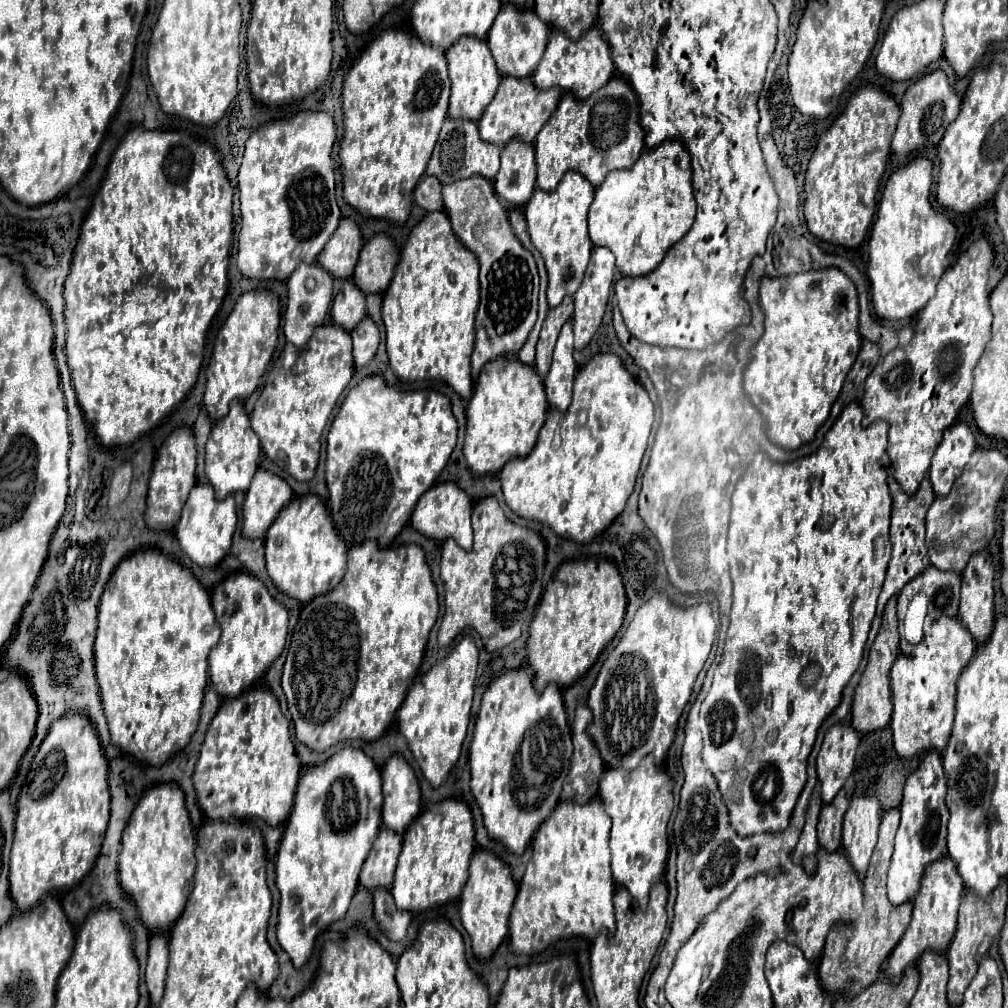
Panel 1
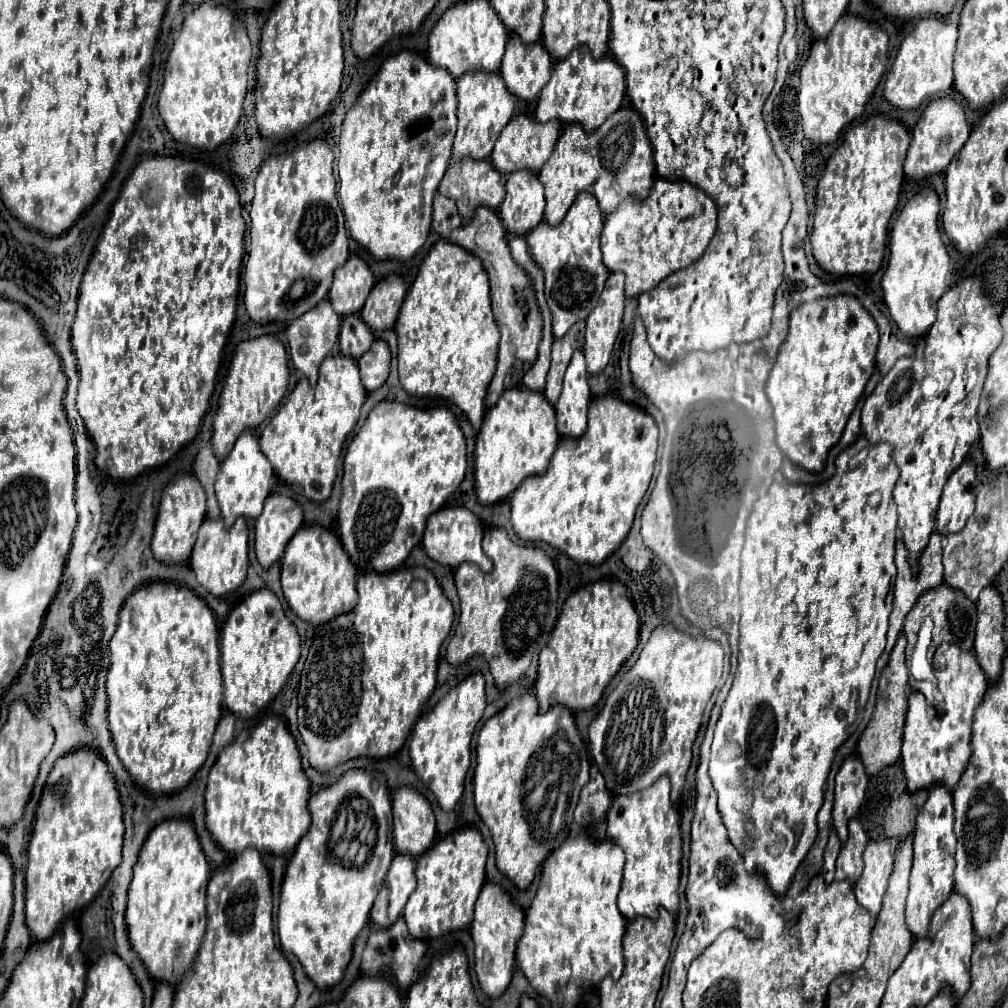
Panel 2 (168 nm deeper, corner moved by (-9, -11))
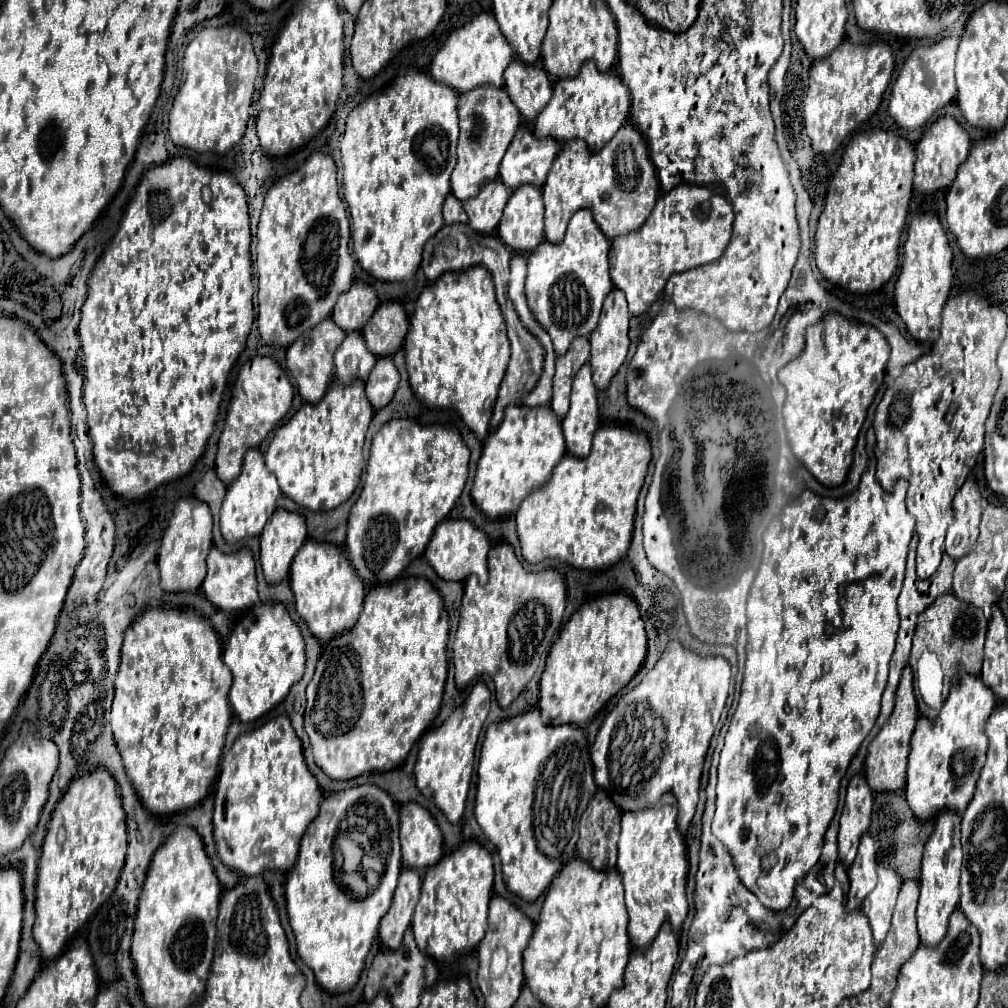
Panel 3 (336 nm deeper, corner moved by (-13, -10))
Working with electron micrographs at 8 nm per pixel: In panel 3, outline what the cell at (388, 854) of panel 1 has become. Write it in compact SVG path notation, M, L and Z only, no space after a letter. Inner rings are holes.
M404 866L394 892L394 902L390 904L390 910L386 912L386 916L382 916L382 922L380 922L378 932L384 946L392 950L400 946L402 936L410 926L414 906L420 898L420 884L422 884L420 874L416 870L406 870Z

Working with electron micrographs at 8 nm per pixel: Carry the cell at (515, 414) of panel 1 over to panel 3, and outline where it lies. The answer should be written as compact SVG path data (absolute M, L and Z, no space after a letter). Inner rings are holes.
M508 406L500 426L484 440L484 450L478 460L472 486L474 502L490 518L512 516L520 502L550 478L554 466L564 454L566 446L560 418L550 410L550 406Z

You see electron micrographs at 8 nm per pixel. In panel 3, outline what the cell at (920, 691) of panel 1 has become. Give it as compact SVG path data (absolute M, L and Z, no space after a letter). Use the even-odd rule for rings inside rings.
M962 664L956 668L958 684L950 688L938 718L932 720L920 716L910 740L906 800L914 814L922 820L936 816L938 810L964 812L986 760L988 738L984 734L984 724L996 706L996 698L980 676L966 674Z

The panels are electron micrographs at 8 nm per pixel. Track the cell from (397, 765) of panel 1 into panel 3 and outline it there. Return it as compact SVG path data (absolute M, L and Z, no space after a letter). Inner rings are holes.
M416 802L400 806L402 864L426 870L442 858L442 832L434 816Z

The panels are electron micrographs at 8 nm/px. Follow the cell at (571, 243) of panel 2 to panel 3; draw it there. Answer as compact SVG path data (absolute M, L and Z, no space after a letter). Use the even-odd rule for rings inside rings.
M582 208L572 216L562 242L552 244L552 242L544 240L544 244L538 246L538 250L534 250L534 254L528 254L528 278L526 278L528 304L530 304L530 310L534 312L536 320L550 334L556 354L564 354L576 336L588 336L596 328L596 322L598 322L598 316L602 310L602 302L608 296L608 292L614 288L610 274L608 274L608 250L610 250L610 240L602 234L602 230L598 230L592 210Z

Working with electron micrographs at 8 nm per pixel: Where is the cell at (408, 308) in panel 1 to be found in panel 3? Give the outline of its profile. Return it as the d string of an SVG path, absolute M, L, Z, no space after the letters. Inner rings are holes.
M470 266L462 272L446 272L438 280L426 284L410 318L410 330L404 340L404 354L414 394L432 408L454 406L470 430L480 440L484 440L490 428L498 386L504 378L510 358L510 344L506 338L504 318L494 296L492 274L484 266Z

